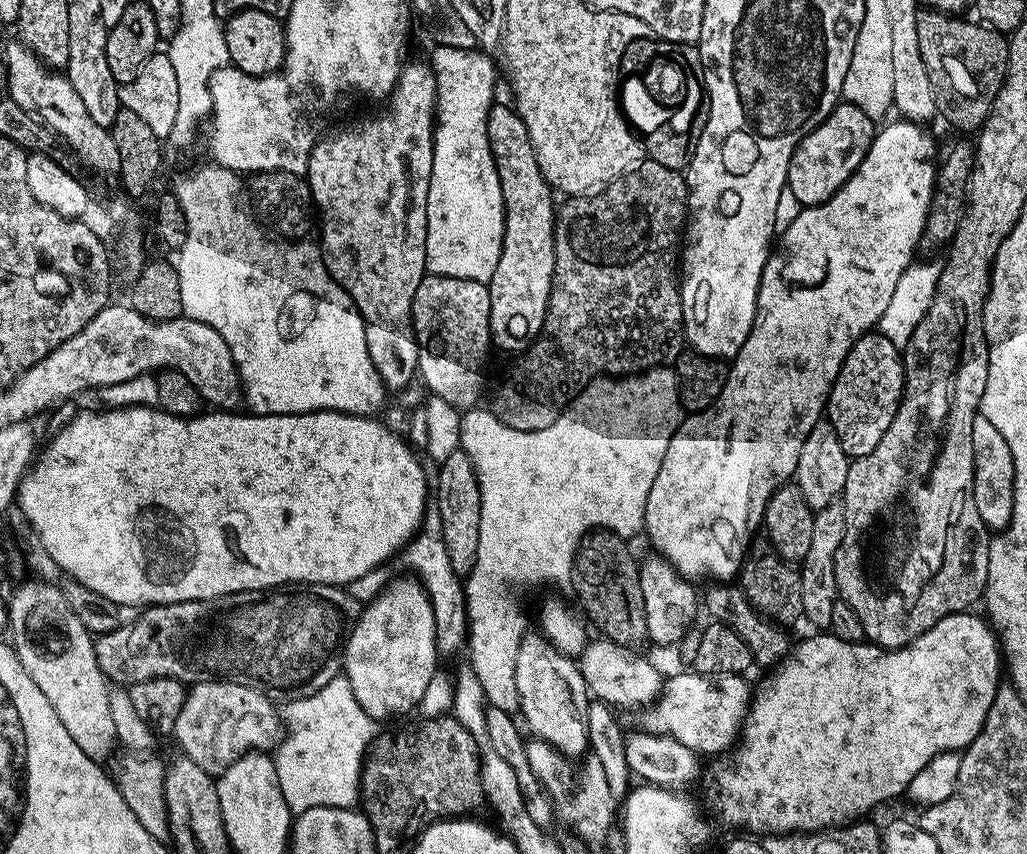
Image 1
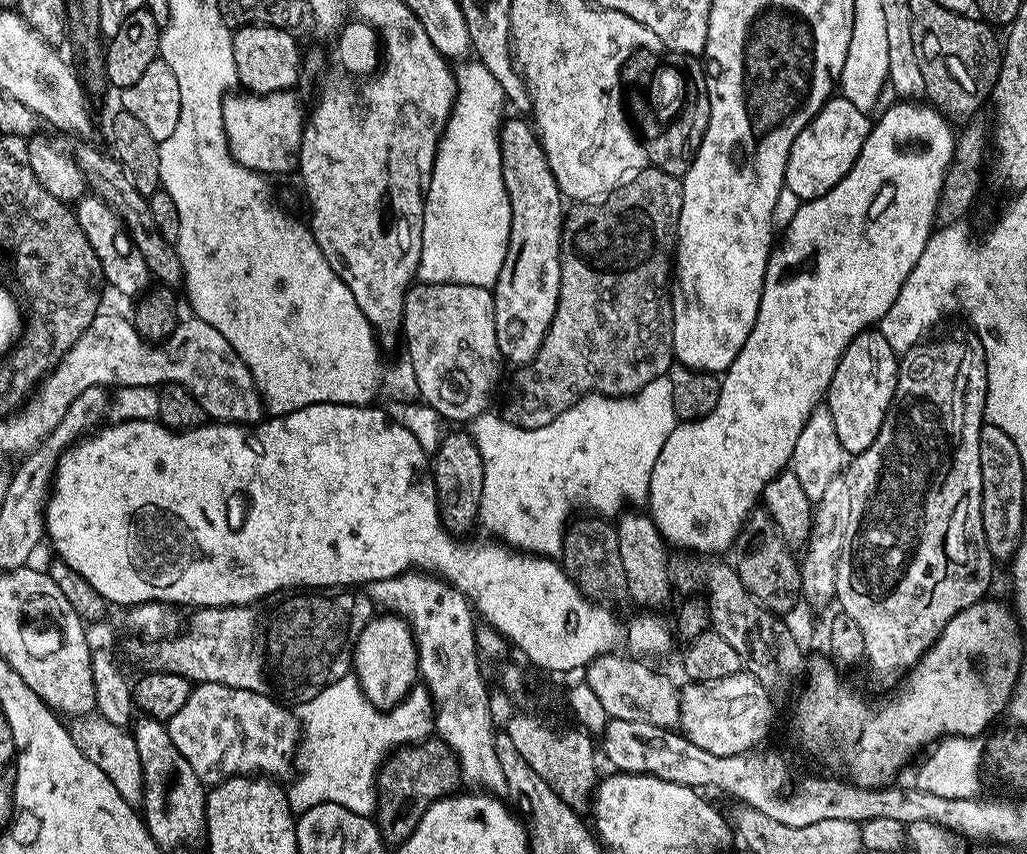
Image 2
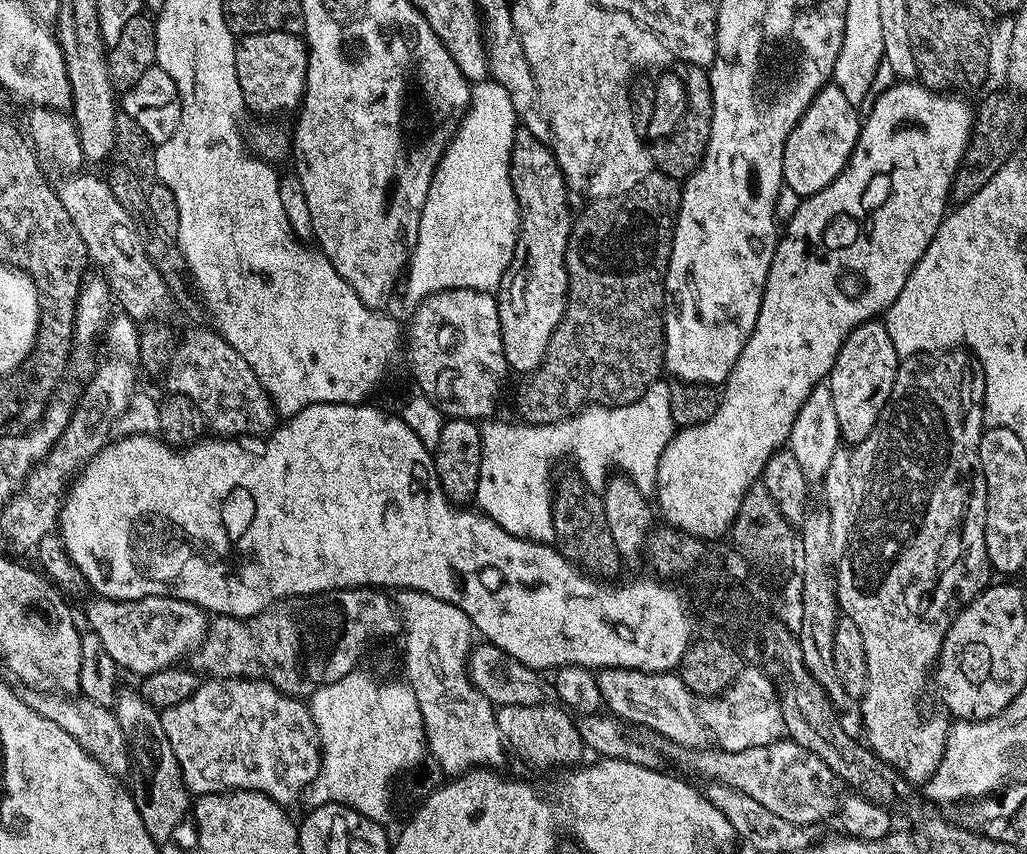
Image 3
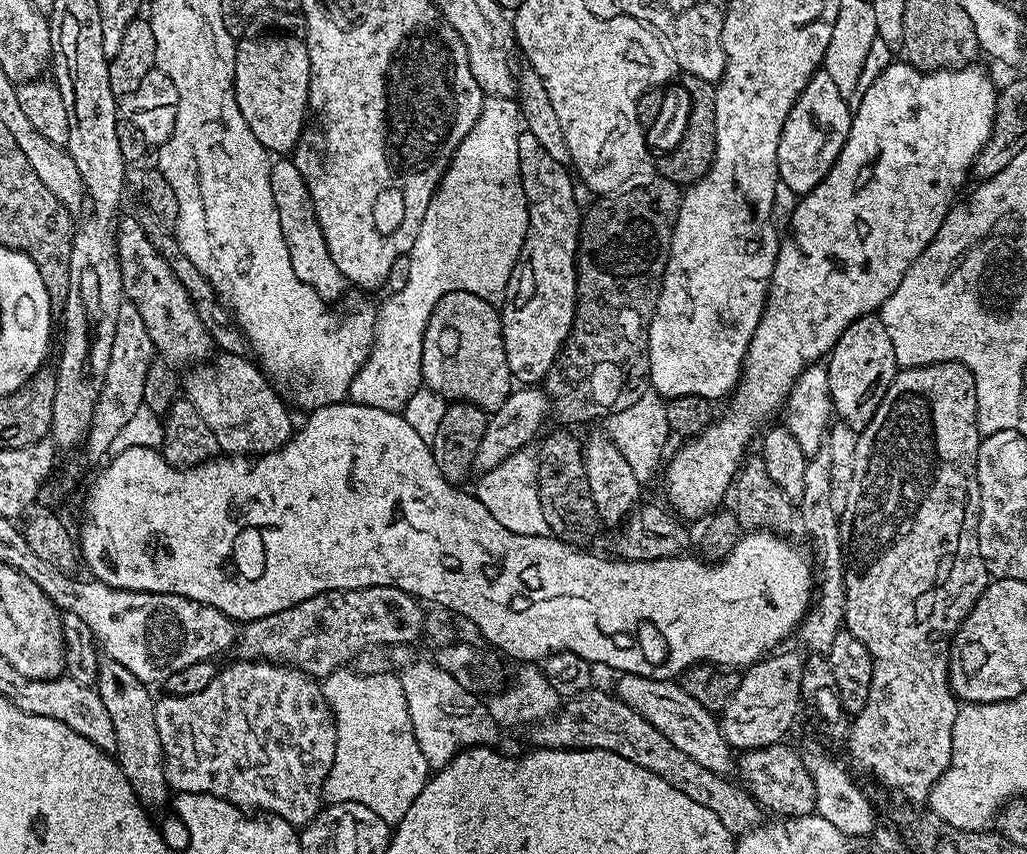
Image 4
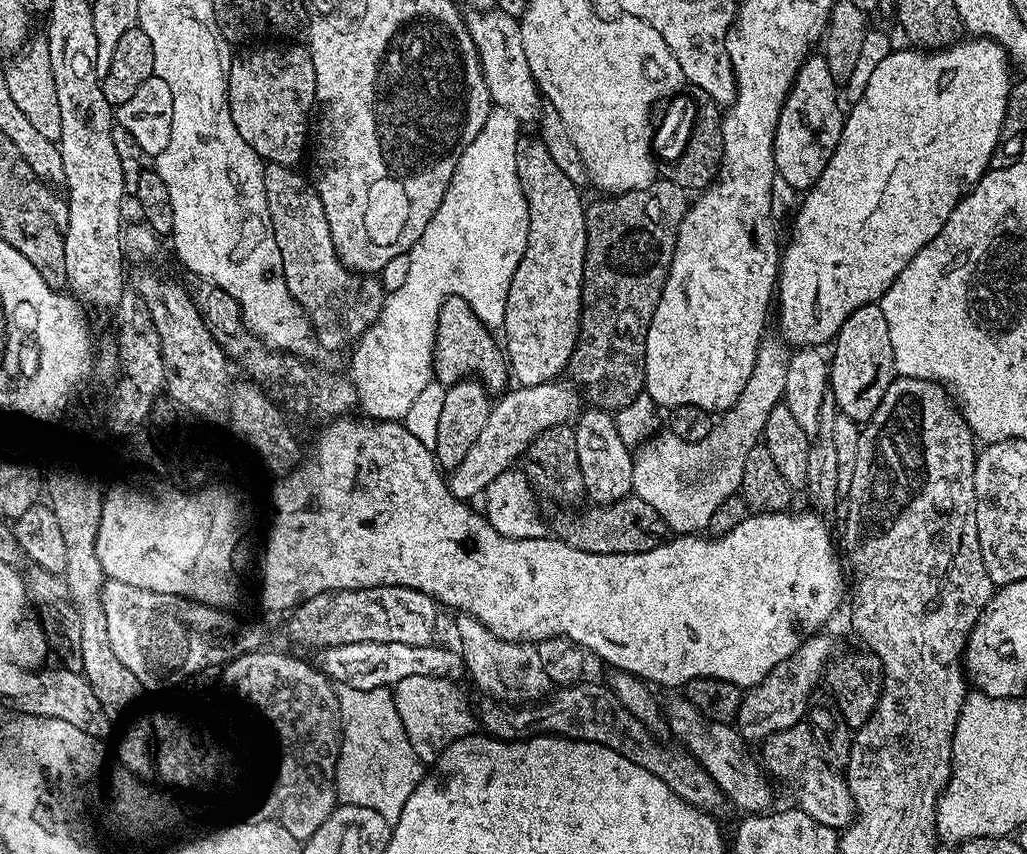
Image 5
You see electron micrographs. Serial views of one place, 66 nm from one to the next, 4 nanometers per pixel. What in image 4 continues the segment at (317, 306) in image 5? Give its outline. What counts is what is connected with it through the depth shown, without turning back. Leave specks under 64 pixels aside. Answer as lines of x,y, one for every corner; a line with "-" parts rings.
280,158
273,163
270,170
270,194
274,194
274,206
278,210
278,222
282,226
282,238
286,242
294,274
298,274
303,284
309,284
326,302
338,299
346,289
346,281
338,266
334,266
330,250
326,250
326,238
322,238
322,230
314,214
312,196
308,193
302,174
298,174
295,159

